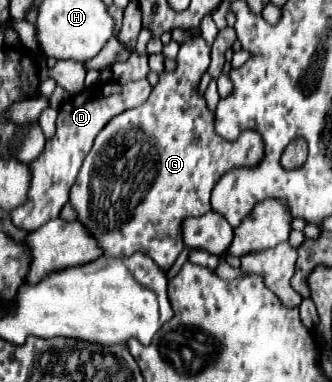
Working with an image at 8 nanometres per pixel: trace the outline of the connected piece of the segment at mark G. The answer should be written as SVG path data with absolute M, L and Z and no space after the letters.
M191 38L181 44L177 68L159 74L159 82L153 86L145 104L115 116L95 138L95 144L79 170L77 182L71 188L69 202L75 206L85 228L99 240L105 256L123 258L133 252L145 252L145 256L155 260L163 270L169 270L183 250L181 222L189 216L203 216L211 210L211 190L229 168L259 164L263 156L263 140L259 132L242 132L235 142L221 140L221 136L213 132L213 112L207 108L205 98L197 88L209 62L211 46L207 46L203 38Z

